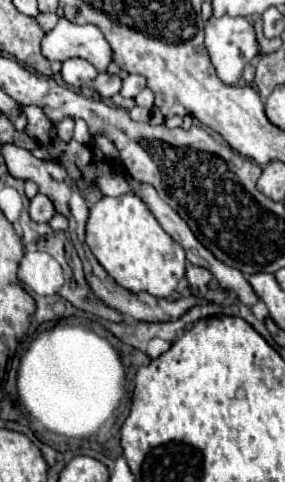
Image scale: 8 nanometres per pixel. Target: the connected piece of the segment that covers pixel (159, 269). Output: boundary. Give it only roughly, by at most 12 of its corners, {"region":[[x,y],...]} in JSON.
{"region":[[104,195],[86,245],[130,293],[170,297],[182,245],[136,195]]}

